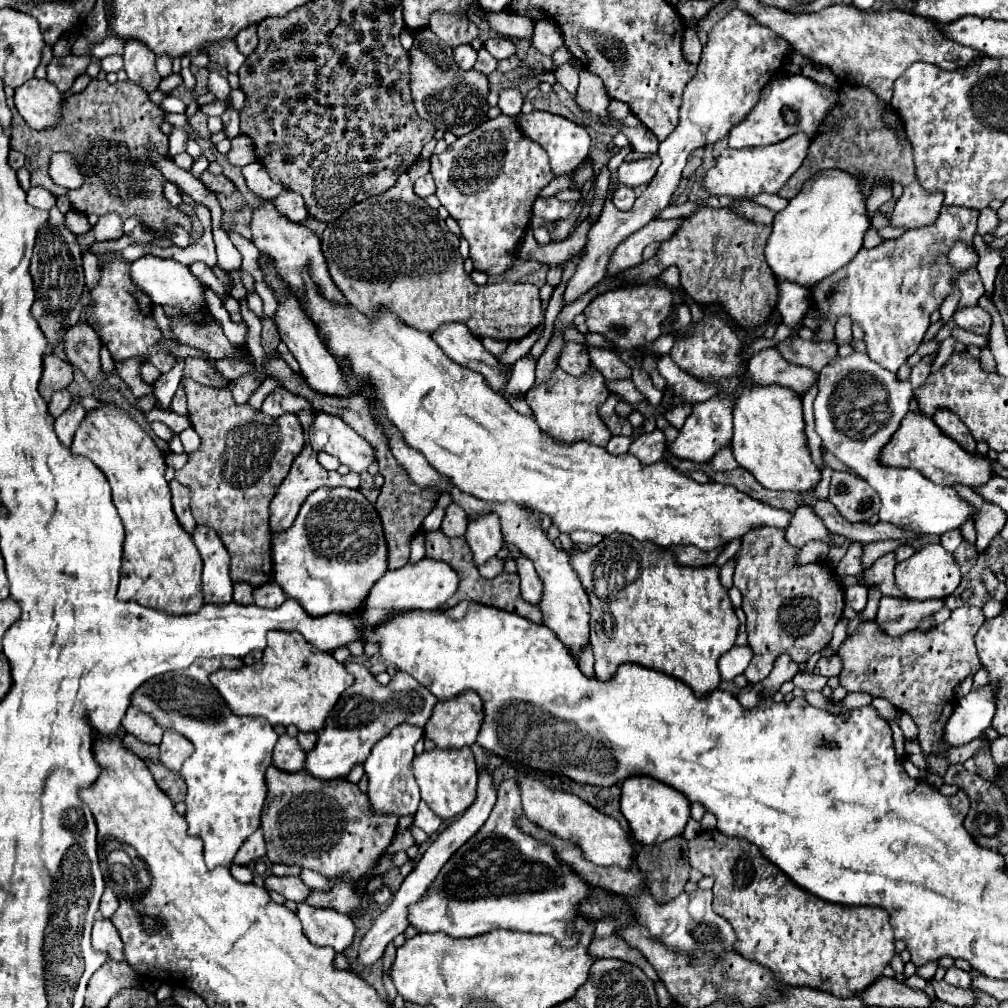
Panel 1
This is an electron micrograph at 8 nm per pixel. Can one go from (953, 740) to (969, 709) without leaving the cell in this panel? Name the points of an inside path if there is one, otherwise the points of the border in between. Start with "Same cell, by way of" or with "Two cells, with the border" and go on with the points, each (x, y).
Same cell, by way of (965, 729)

